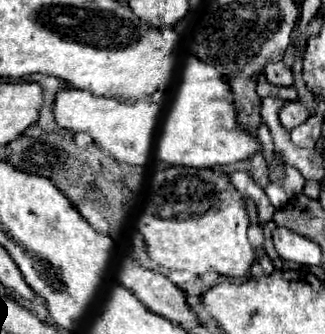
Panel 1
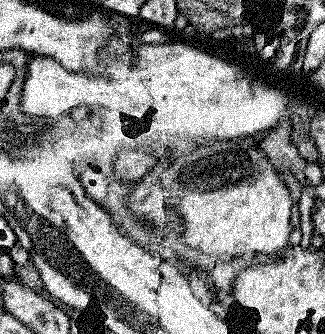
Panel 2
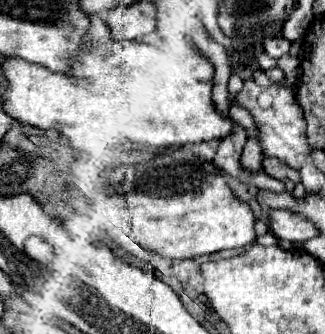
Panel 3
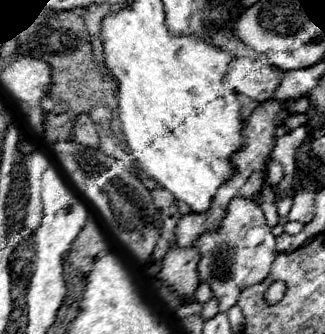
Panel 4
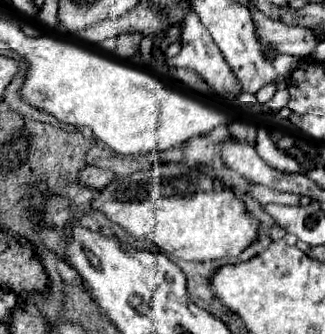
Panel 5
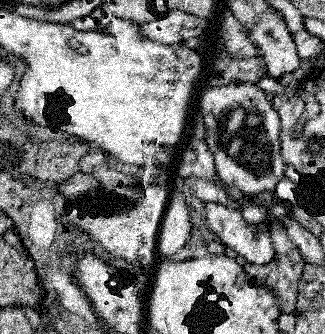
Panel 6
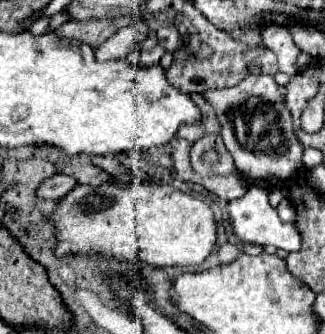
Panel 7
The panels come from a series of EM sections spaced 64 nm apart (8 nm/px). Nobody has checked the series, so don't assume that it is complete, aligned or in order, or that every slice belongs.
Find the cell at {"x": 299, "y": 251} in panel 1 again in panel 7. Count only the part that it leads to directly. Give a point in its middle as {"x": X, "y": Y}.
{"x": 257, "y": 221}

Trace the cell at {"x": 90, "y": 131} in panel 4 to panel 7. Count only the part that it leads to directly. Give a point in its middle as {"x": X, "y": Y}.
{"x": 54, "y": 189}

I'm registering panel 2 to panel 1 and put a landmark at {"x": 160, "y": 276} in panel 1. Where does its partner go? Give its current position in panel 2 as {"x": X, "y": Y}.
{"x": 206, "y": 264}

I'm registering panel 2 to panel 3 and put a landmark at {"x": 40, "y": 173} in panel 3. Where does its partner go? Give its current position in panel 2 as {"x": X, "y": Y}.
{"x": 45, "y": 136}

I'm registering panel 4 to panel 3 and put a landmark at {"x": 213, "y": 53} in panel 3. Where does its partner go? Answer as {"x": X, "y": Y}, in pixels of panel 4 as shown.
{"x": 260, "y": 170}

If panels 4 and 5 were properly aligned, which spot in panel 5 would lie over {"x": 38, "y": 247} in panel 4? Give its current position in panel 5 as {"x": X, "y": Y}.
{"x": 175, "y": 315}

